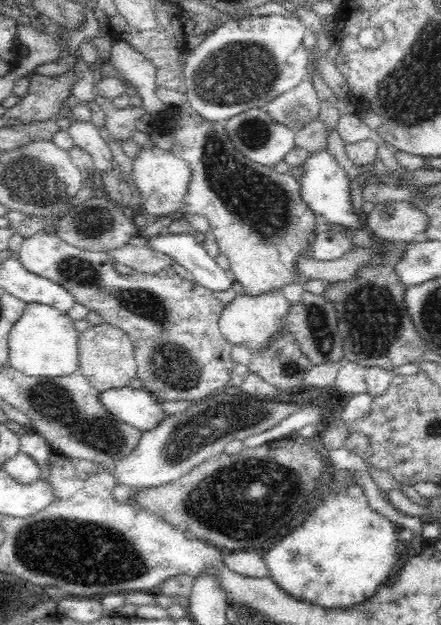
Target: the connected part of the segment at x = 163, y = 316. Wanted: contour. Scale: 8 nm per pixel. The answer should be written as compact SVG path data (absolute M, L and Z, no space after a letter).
M48 228L24 237L18 253L18 261L24 269L57 282L72 294L78 304L84 304L88 310L98 310L103 322L117 326L130 337L134 347L136 376L142 388L148 390L156 400L194 402L229 386L230 370L234 368L230 357L233 344L221 333L218 318L222 314L222 308L236 294L245 292L232 274L232 284L226 290L210 290L193 278L181 278L173 268L165 268L157 273L135 271L130 275L120 274L114 269L110 254L79 250L63 242Z

